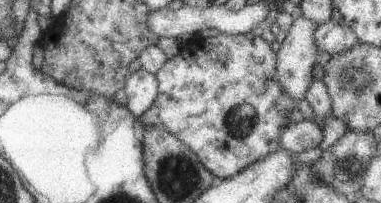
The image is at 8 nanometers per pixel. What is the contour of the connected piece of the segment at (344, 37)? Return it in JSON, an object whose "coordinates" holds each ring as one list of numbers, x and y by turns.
{"coordinates":[[328,20,317,25,314,30,314,44,320,52,332,55,348,50,358,43,358,38,347,23]]}

